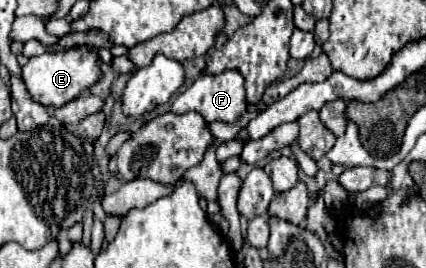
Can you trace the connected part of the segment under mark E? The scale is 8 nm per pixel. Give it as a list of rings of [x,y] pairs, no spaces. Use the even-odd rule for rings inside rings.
[[[72,47],[66,51],[54,51],[54,53],[30,57],[28,63],[22,67],[22,81],[24,81],[32,101],[36,101],[44,107],[60,107],[60,105],[76,99],[90,85],[94,85],[100,77],[102,77],[102,73],[98,69],[96,51],[86,49],[86,47]]]

